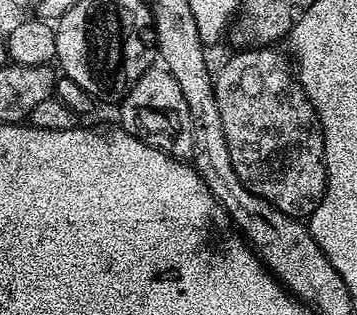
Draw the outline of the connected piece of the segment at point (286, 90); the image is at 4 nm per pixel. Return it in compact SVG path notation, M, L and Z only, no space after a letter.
M254 46L248 50L238 51L236 53L238 56L231 57L221 69L216 69L213 78L213 93L215 94L215 102L219 102L219 118L223 118L223 134L227 134L227 150L231 153L231 166L235 166L235 174L239 174L239 182L243 182L243 186L247 186L247 190L259 194L259 198L263 198L274 204L279 210L283 210L283 214L307 218L317 209L325 193L324 138L317 111L313 109L313 104L307 98L305 89L301 87L301 82L297 79L290 61L288 64L284 54L276 52L277 50L273 46Z

